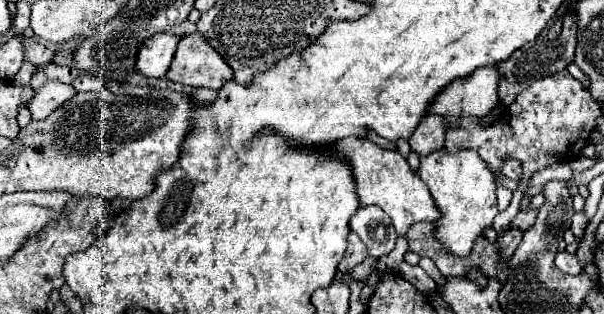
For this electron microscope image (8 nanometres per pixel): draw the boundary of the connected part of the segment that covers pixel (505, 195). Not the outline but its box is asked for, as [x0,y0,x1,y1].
[497,187,513,211]

